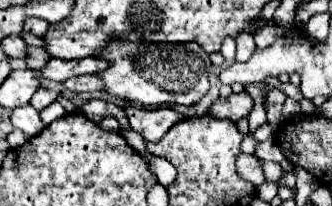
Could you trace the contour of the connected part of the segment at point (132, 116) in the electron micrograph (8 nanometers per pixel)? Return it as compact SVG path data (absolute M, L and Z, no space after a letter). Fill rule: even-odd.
M129 104L123 110L129 118L131 128L139 132L145 140L151 140L151 142L159 142L167 134L167 130L183 118L183 114L173 108L145 110L145 108L137 108Z

